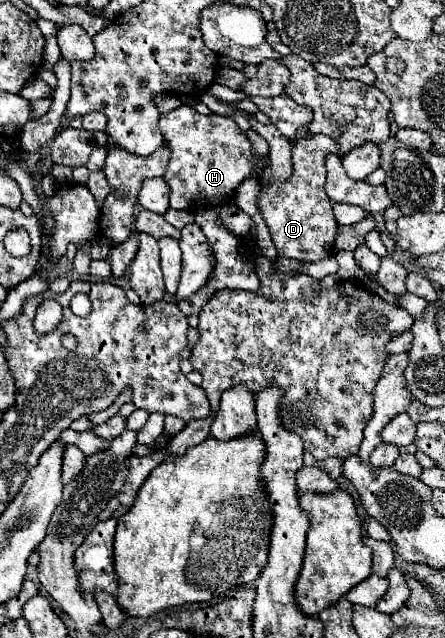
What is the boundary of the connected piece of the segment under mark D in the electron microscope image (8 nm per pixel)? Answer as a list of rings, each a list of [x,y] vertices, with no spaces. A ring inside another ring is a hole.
[[[316,134],[312,138],[300,138],[292,144],[292,162],[294,174],[288,180],[276,180],[270,186],[262,188],[260,194],[260,210],[270,228],[272,240],[278,248],[280,256],[294,258],[300,262],[316,262],[322,258],[330,258],[332,246],[338,234],[338,220],[332,212],[332,200],[324,192],[326,154],[336,150],[336,140],[324,134]]]

